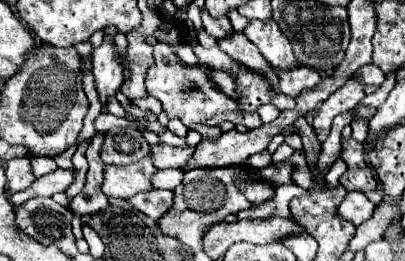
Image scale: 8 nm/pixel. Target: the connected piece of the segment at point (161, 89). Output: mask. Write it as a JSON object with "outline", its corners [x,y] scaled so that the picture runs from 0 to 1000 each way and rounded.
{"outline":[[[415,169],[380,176],[380,230],[380,253],[360,276],[360,352],[400,391],[400,421],[415,437],[415,452],[449,460],[459,490],[474,475],[533,483],[538,467],[563,460],[563,421],[578,421],[578,375],[538,352],[538,337],[519,322],[519,291],[509,291],[509,276],[523,276],[519,253],[449,245]]]}

